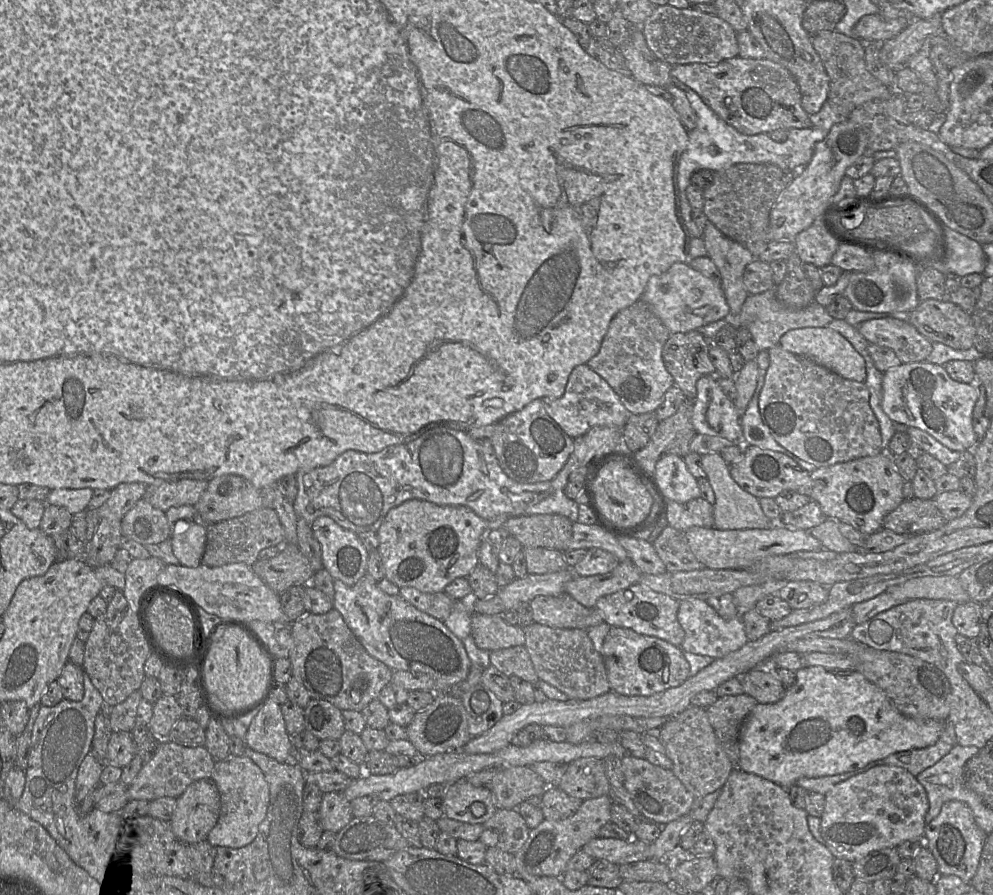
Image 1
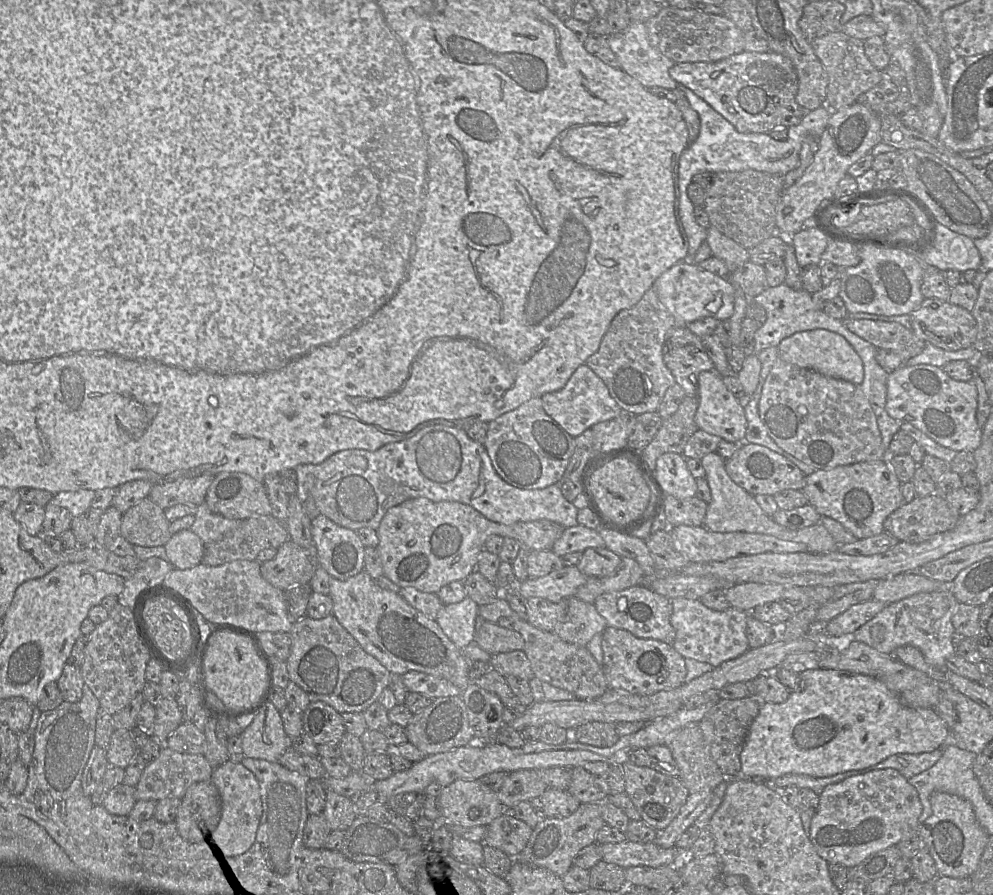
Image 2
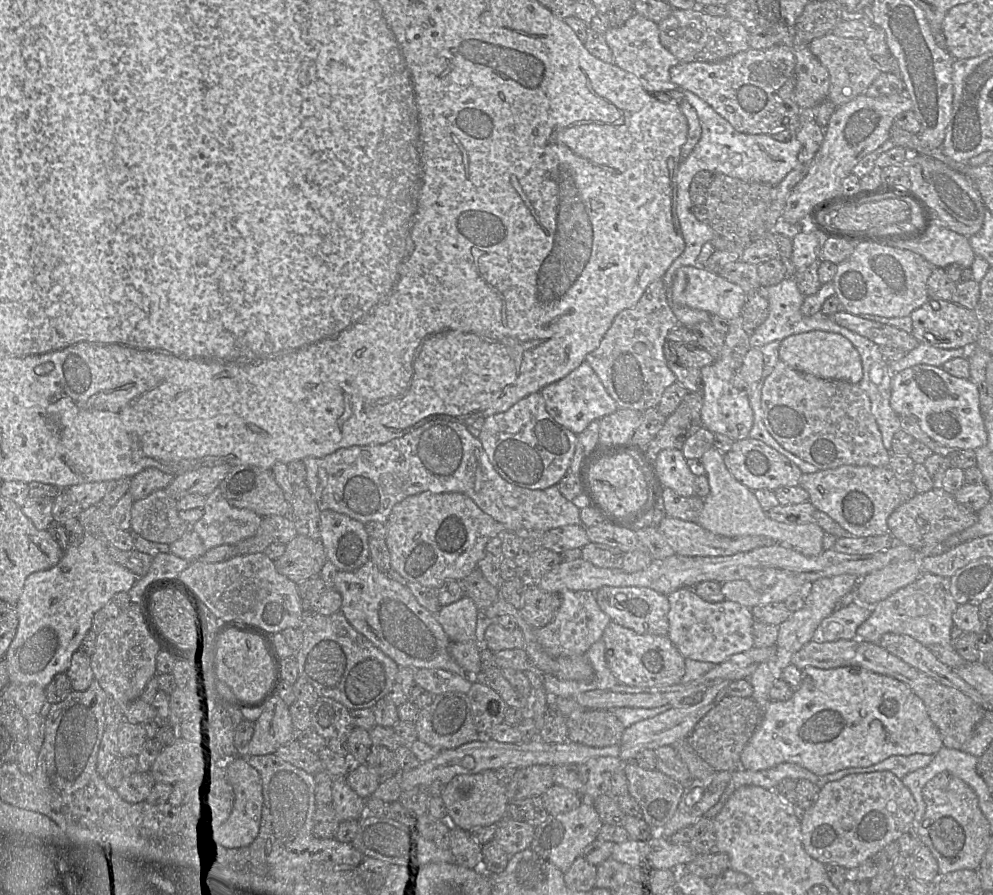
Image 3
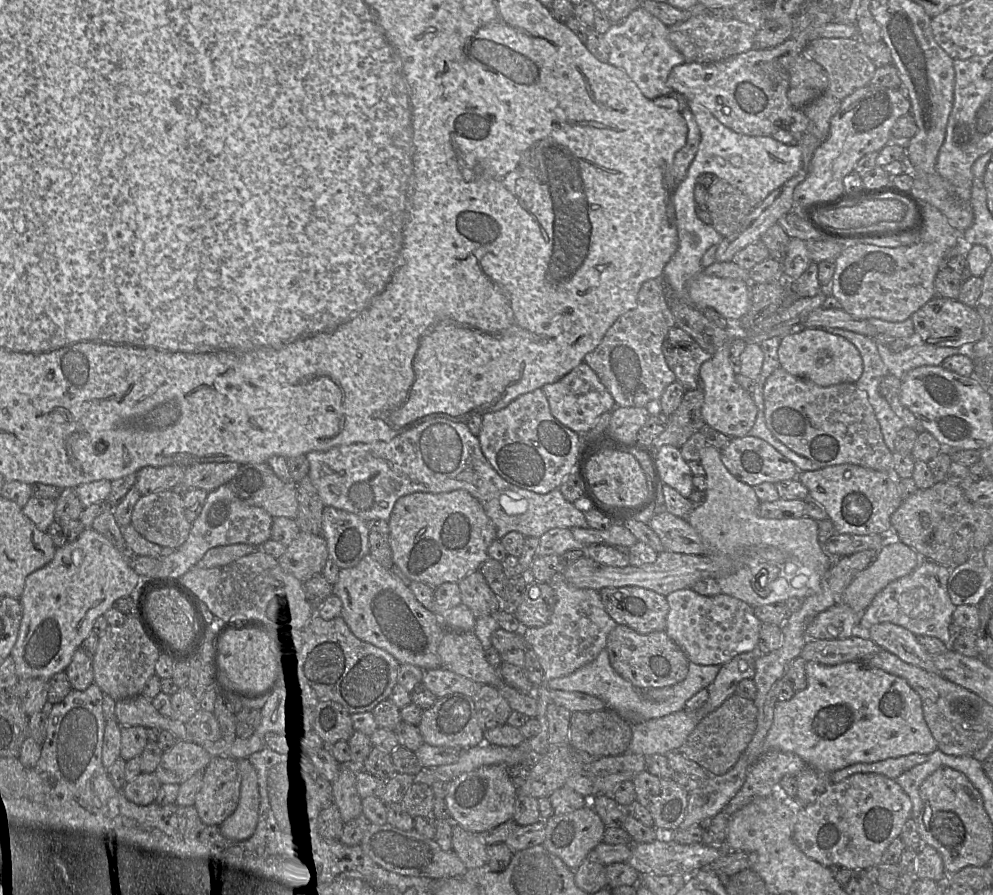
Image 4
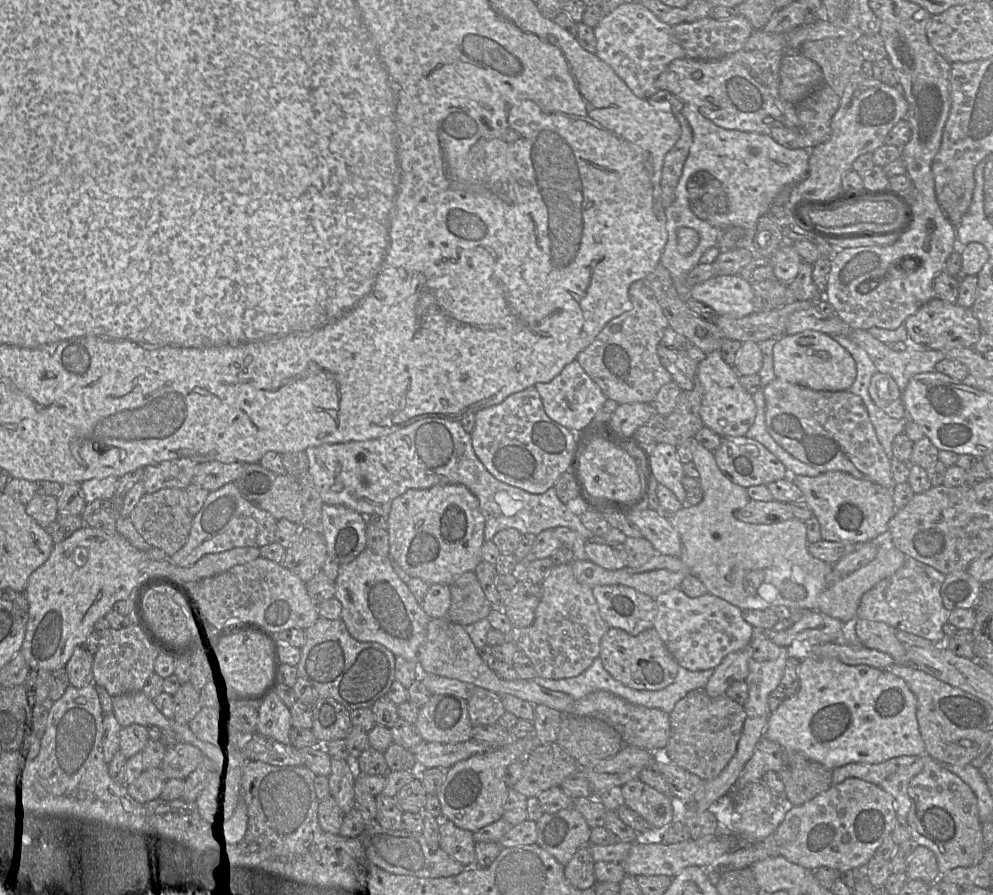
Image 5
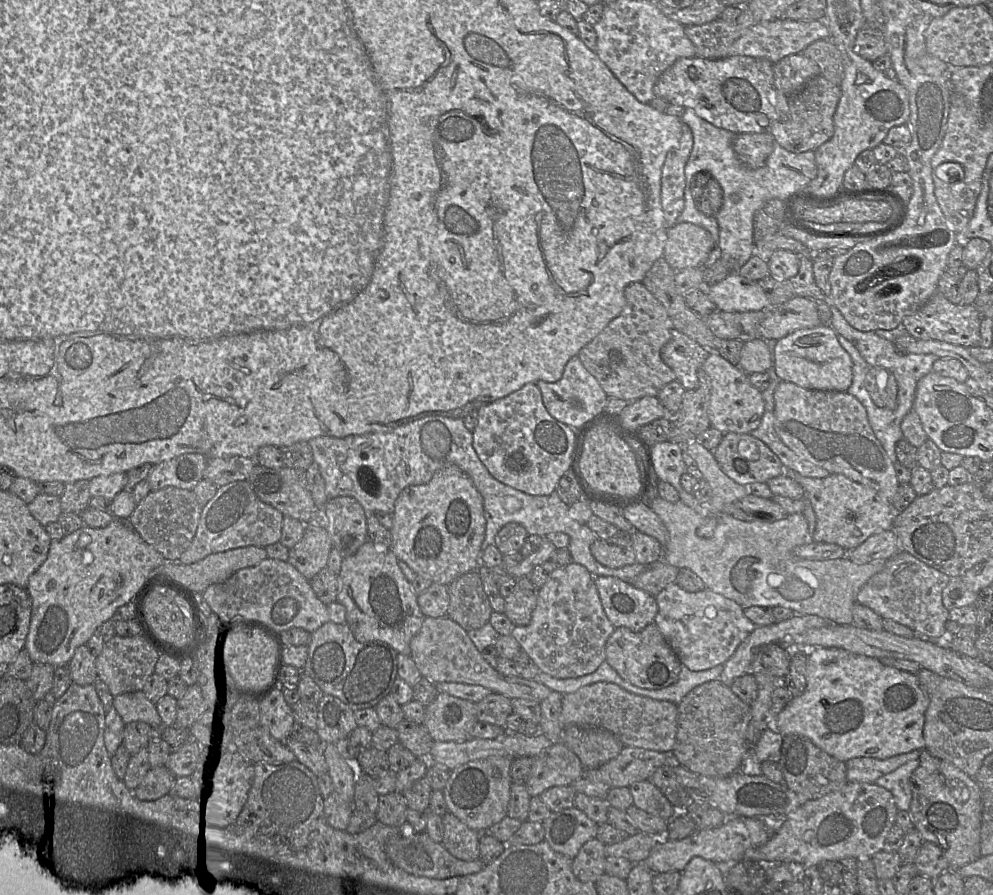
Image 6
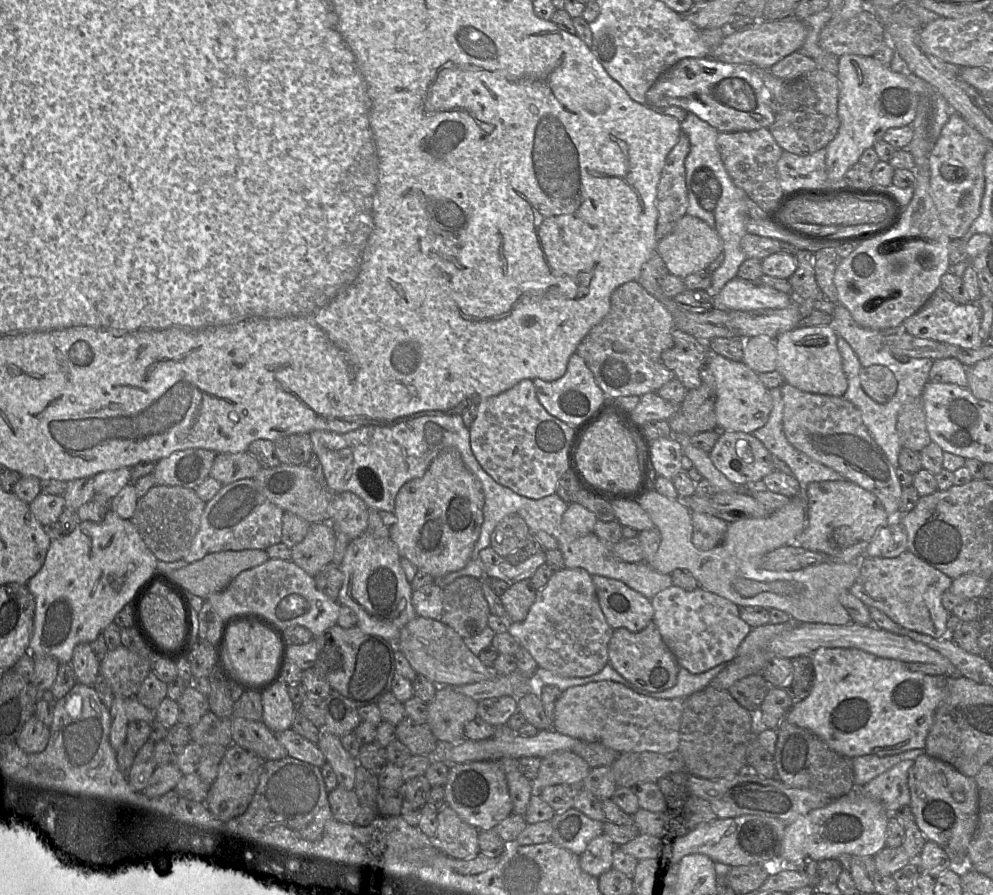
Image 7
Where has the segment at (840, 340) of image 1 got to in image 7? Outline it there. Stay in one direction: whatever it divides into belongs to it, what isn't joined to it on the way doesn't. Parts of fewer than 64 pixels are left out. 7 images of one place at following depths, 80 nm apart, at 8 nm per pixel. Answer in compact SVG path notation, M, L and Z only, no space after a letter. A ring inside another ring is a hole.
M831 326L797 327L774 339L777 368L785 383L812 394L842 397L848 388L842 358L837 347L838 334Z

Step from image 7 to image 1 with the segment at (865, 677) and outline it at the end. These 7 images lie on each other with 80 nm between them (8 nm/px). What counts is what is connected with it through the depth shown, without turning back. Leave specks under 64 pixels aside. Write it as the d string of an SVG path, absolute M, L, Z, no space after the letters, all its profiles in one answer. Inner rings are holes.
M808 666L800 668L795 673L795 683L786 689L780 701L773 704L757 703L742 723L739 732L739 762L737 767L742 771L758 775L784 788L790 788L796 785L796 782L802 778L817 778L842 774L862 768L872 761L885 758L896 752L931 746L938 740L943 731L944 721L913 719L901 714L884 691L869 682L857 670L829 670L821 666Z

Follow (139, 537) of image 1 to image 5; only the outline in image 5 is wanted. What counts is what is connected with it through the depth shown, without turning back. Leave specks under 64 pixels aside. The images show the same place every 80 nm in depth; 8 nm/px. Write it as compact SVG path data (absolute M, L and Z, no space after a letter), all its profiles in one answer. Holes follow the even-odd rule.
M165 488L152 494L145 494L129 516L143 539L152 547L163 550L167 557L174 555L185 545L193 518L188 510L186 492L178 488Z

